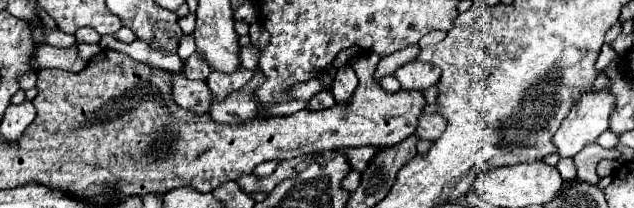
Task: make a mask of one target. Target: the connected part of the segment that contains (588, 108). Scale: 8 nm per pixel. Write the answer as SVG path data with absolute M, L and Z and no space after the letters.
M610 89L584 91L554 135L558 155L574 157L586 145L594 143L610 127L610 115L614 111L616 95Z

